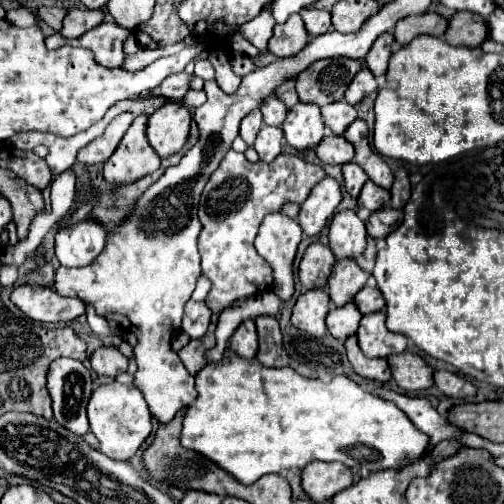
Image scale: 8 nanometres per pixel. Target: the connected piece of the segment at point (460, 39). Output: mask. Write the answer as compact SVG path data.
M462 10L456 12L450 22L448 22L448 30L446 30L446 42L452 46L480 46L488 36L488 28L486 28L486 20L480 14Z

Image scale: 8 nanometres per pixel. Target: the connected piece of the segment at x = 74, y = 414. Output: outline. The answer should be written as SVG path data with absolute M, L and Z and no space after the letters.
M72 358L54 360L48 372L48 392L52 396L54 420L78 436L90 430L86 404L92 394L92 372Z

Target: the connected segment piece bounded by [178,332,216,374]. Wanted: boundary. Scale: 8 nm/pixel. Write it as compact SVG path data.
M208 332L208 334L202 336L200 340L190 340L188 344L178 352L182 364L186 366L186 370L188 370L190 374L200 372L200 370L208 364L206 352L208 352L210 348L214 348L214 344L216 344L214 332Z

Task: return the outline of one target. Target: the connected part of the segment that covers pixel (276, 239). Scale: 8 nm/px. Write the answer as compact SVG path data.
M282 212L268 214L260 232L254 240L260 256L274 270L274 292L282 302L288 302L294 294L294 256L300 244L302 232L296 220L284 216Z

